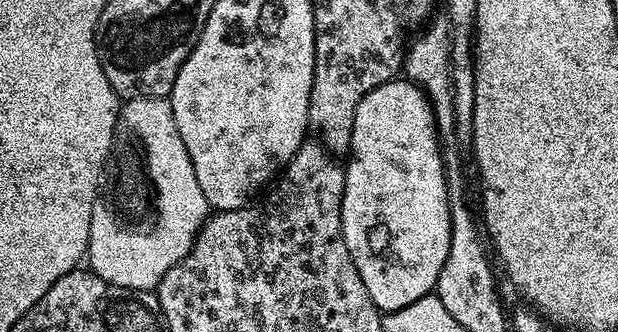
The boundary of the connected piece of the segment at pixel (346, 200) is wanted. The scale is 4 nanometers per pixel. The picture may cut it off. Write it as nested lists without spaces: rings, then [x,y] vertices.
[[[405,79],[385,81],[380,87],[368,91],[364,99],[356,107],[356,119],[352,123],[352,143],[348,160],[345,162],[346,182],[342,196],[342,234],[344,243],[352,255],[352,263],[356,271],[360,271],[360,279],[364,279],[364,287],[368,287],[368,295],[376,303],[376,307],[388,314],[400,307],[408,307],[408,303],[416,303],[416,299],[429,297],[435,292],[440,267],[444,267],[444,259],[448,259],[448,243],[450,242],[450,204],[448,203],[448,189],[442,163],[443,146],[440,144],[438,129],[434,126],[434,109],[425,93]]]

